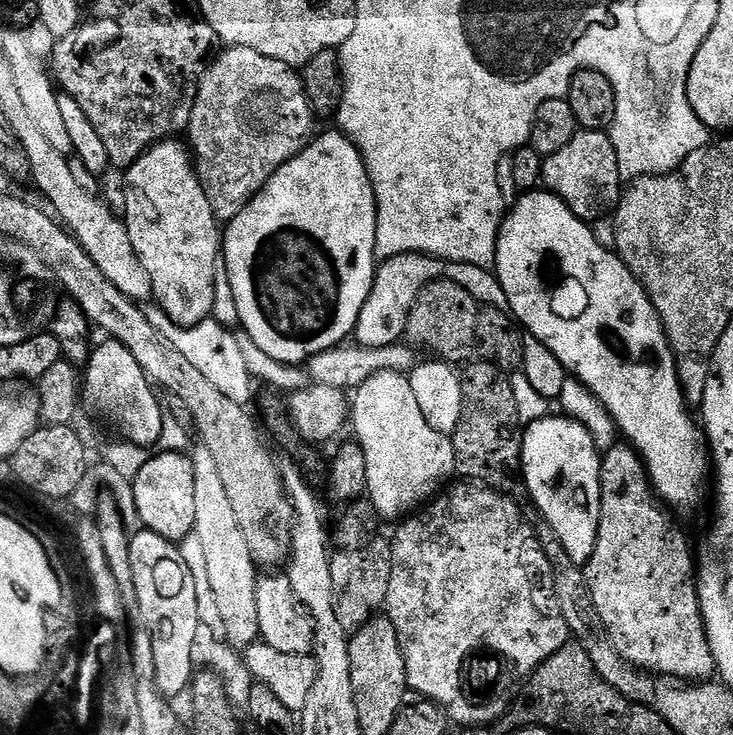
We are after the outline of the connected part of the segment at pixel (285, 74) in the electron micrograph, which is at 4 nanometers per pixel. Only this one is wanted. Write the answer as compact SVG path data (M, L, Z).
M228 46L223 50L225 51L224 53L221 51L209 63L203 78L200 79L200 84L196 88L194 110L192 111L192 117L188 123L186 133L186 140L189 140L187 140L187 143L190 145L191 155L194 157L196 176L200 179L200 185L206 194L206 202L210 202L210 210L217 222L227 222L235 218L264 189L266 182L270 182L273 174L286 162L293 160L309 144L314 136L314 131L312 132L312 123L314 123L312 107L308 105L308 99L304 93L304 82L301 73L295 67L287 65L286 62L275 61L274 58L264 57L257 50L250 50L249 48L233 48Z

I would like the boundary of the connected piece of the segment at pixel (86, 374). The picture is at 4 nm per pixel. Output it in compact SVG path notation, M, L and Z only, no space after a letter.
M108 338L91 349L82 372L82 404L85 409L93 408L108 424L113 424L130 444L151 449L159 442L166 412L162 400L156 397L148 376L134 362L134 354L122 346L122 342Z

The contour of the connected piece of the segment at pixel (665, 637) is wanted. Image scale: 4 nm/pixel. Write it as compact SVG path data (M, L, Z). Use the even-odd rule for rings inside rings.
M617 442L603 453L600 461L600 517L598 518L598 534L594 554L588 559L583 569L588 593L592 596L594 606L604 623L604 629L608 631L610 642L614 650L627 664L631 664L640 671L649 673L657 678L662 676L673 676L675 680L687 680L689 682L708 682L713 679L716 671L716 663L712 657L712 651L708 645L708 635L704 629L702 610L696 593L696 581L694 579L694 556L688 550L688 540L676 529L673 513L658 499L652 491L652 481L648 479L648 470L644 466L640 455L633 450L632 445L627 442Z

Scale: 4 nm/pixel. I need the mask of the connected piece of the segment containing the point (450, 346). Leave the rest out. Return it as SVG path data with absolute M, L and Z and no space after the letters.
M446 279L436 280L416 295L416 301L412 303L408 315L404 336L413 349L425 348L433 357L452 366L460 366L477 355L476 326L479 313L476 299L466 290L462 290L462 286Z

